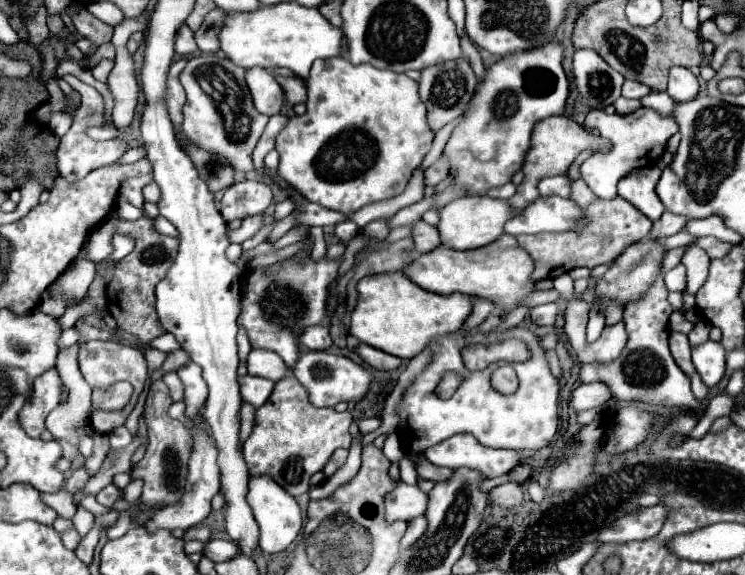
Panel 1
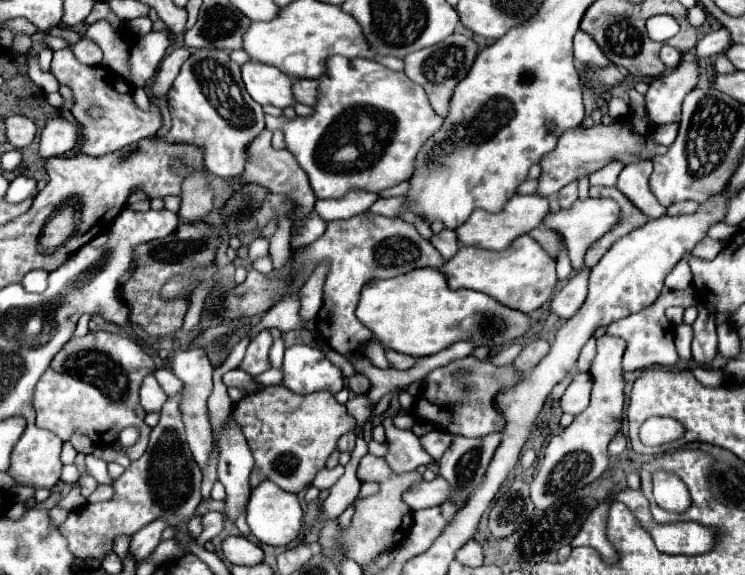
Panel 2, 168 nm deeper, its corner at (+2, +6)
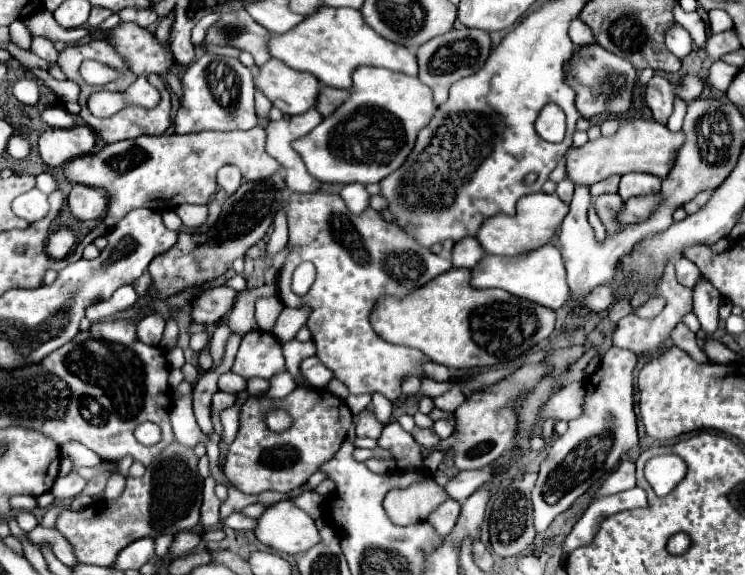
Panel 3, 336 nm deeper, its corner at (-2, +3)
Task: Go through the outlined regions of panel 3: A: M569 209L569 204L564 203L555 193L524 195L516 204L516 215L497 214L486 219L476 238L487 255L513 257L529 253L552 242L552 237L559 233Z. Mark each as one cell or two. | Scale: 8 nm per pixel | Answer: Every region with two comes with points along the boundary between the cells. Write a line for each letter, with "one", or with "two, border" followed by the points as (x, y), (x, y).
A: one

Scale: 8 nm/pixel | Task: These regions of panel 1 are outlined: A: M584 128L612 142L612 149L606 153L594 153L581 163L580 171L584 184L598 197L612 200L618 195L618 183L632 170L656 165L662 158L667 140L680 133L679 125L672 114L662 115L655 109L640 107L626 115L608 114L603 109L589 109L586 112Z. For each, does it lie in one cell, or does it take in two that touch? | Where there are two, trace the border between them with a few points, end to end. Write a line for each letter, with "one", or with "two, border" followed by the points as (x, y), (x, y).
A: one

